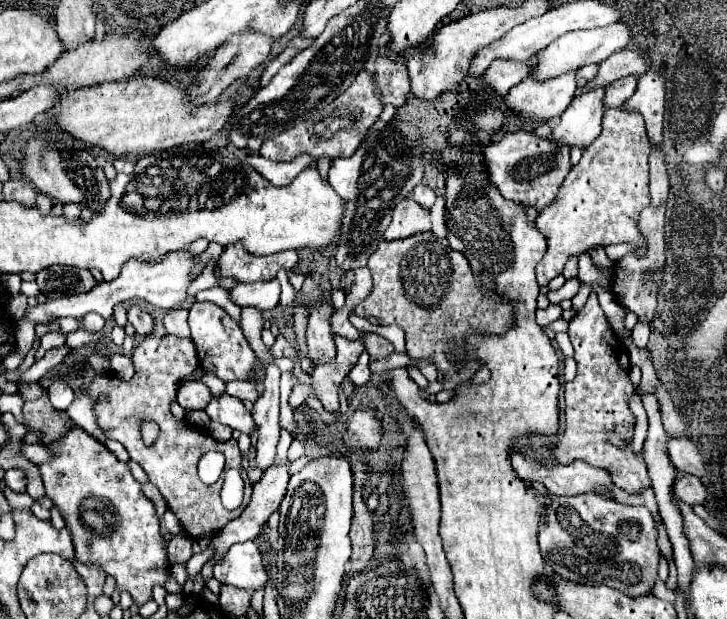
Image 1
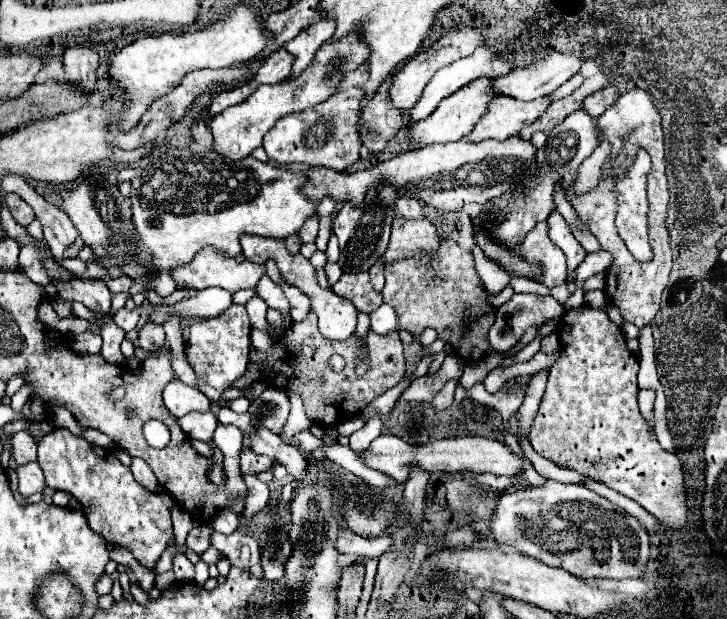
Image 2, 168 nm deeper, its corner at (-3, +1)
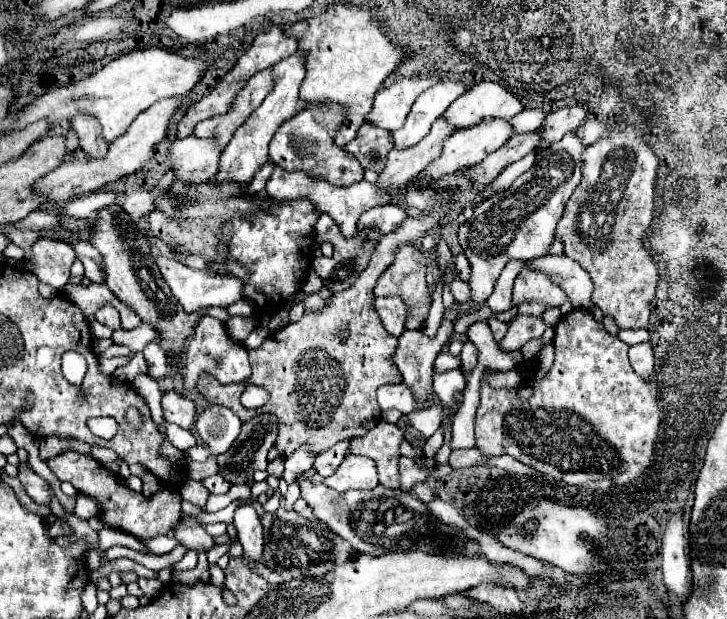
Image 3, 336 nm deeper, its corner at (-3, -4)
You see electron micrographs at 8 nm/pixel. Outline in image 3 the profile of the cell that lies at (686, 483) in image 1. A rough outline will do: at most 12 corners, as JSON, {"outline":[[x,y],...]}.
{"outline":[[649,343],[633,345],[629,359],[637,375],[655,373]]}

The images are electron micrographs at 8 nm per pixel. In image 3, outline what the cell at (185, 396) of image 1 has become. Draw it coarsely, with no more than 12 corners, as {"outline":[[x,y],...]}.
{"outline":[[175,391],[163,393],[167,423],[183,429],[195,421],[195,403]]}

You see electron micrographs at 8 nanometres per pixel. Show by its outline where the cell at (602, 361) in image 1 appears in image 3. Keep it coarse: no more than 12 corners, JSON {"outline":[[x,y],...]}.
{"outline":[[585,309],[529,399],[481,379],[475,447],[569,485],[649,467],[657,381]]}

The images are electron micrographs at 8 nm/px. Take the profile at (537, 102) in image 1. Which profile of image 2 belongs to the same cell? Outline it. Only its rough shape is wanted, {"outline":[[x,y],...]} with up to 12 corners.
{"outline":[[497,96],[467,140],[507,140],[551,106]]}

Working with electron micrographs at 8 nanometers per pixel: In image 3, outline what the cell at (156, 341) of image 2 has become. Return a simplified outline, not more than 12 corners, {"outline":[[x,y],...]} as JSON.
{"outline":[[151,341],[143,355],[149,377],[167,377],[167,357],[159,341]]}

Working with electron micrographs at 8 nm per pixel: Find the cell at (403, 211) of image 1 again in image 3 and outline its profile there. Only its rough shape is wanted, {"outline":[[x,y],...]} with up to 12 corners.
{"outline":[[403,245],[375,295],[403,299],[405,329],[421,329],[431,307],[423,253]]}

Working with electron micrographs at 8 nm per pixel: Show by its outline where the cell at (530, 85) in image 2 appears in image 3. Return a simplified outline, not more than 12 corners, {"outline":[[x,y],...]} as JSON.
{"outline":[[481,81],[443,113],[453,129],[509,119],[523,103],[497,83]]}

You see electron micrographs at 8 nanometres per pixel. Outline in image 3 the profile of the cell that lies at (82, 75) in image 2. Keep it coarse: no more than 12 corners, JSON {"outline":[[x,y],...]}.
{"outline":[[93,117],[73,119],[79,149],[91,157],[105,157],[109,145],[101,141]]}

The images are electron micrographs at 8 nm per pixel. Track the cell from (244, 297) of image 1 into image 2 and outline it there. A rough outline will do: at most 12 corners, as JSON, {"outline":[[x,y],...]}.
{"outline":[[221,288],[201,290],[173,306],[159,308],[151,320],[163,324],[167,312],[179,316],[219,316],[233,304]]}

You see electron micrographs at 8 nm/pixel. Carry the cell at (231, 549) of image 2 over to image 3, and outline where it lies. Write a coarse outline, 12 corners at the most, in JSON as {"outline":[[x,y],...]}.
{"outline":[[173,525],[179,545],[209,551],[213,537],[201,525]]}

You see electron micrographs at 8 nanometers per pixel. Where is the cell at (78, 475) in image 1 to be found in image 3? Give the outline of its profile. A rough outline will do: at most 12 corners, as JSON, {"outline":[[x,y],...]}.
{"outline":[[91,455],[47,461],[59,481],[91,495],[101,521],[137,539],[167,535],[181,497],[129,491]]}

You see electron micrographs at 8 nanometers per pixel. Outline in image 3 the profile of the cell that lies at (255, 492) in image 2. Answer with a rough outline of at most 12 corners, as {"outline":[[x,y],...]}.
{"outline":[[249,503],[235,511],[245,557],[263,561],[263,527]]}

